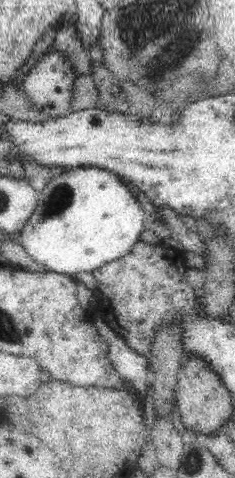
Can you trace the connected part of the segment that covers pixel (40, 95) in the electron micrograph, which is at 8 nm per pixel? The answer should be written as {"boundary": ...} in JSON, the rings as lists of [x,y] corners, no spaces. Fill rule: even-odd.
{"boundary":[[[48,53],[37,60],[21,86],[35,108],[60,117],[70,112],[76,75],[58,53]]]}

